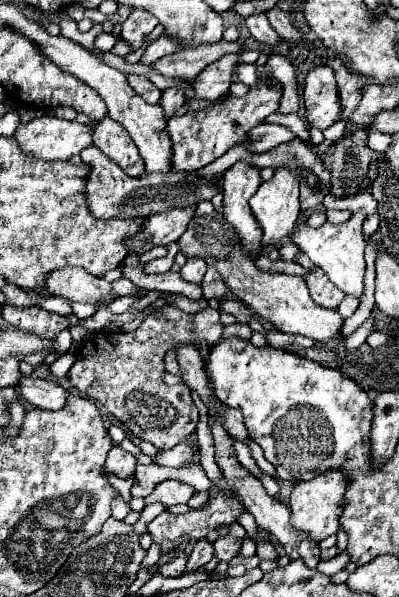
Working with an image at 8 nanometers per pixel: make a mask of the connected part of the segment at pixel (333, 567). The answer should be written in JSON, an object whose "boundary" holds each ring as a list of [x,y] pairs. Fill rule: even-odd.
{"boundary":[[[345,549],[341,554],[336,555],[336,557],[321,561],[318,564],[317,569],[327,576],[332,576],[343,570],[349,561],[350,557]]]}

